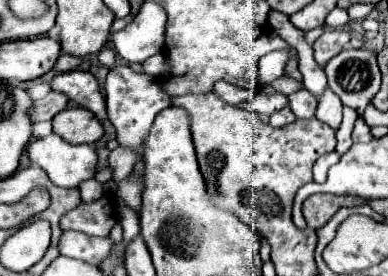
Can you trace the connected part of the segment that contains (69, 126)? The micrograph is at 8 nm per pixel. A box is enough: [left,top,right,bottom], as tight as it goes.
[52,107,102,145]

